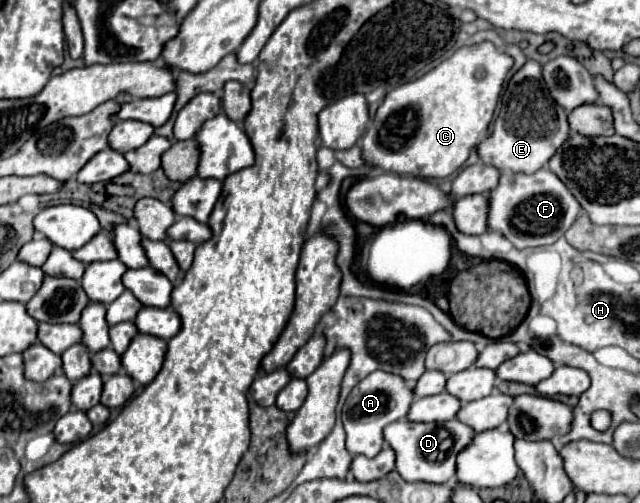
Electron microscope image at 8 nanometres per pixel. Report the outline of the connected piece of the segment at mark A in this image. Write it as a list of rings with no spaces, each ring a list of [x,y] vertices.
[[[374,371],[366,379],[362,379],[348,395],[342,409],[342,423],[346,429],[346,447],[352,455],[376,457],[384,445],[384,427],[388,423],[400,421],[408,415],[408,409],[414,401],[414,391],[406,385],[400,375],[392,375],[386,371]]]

